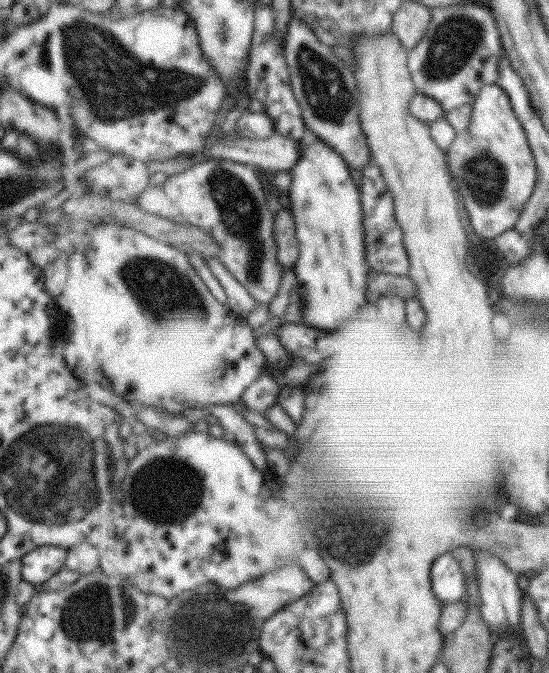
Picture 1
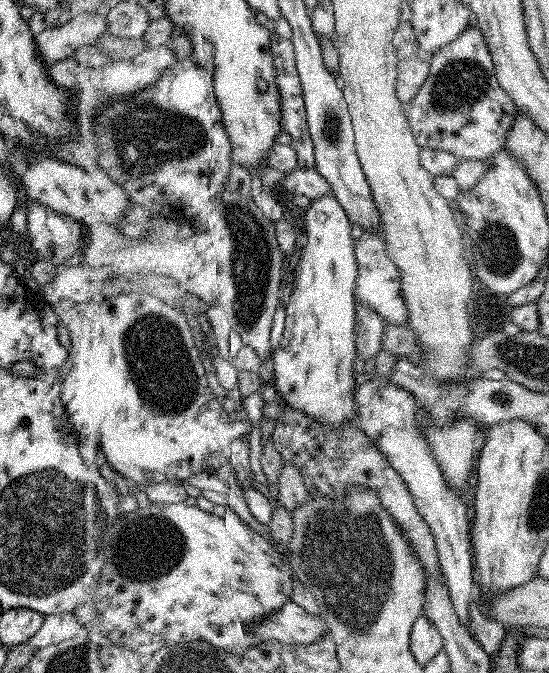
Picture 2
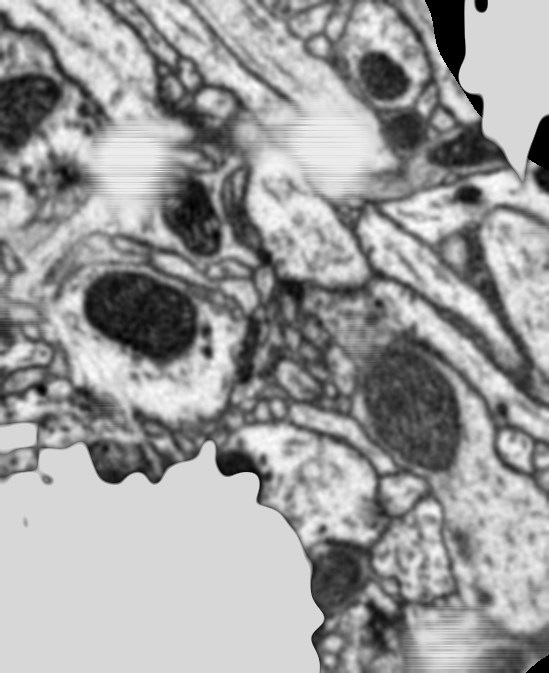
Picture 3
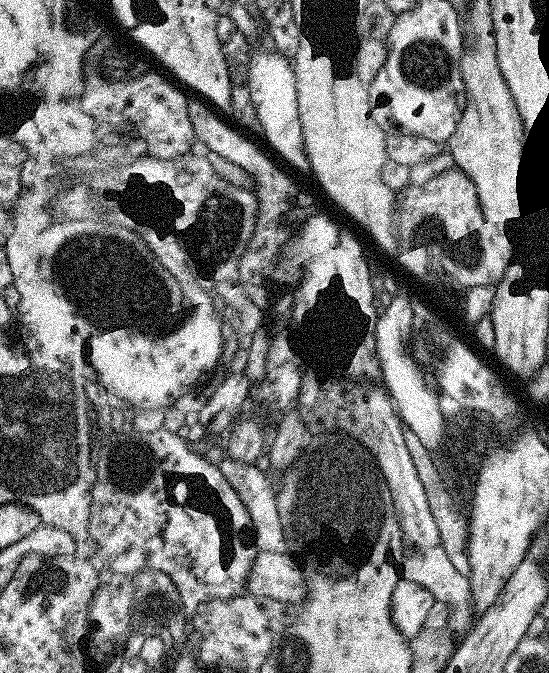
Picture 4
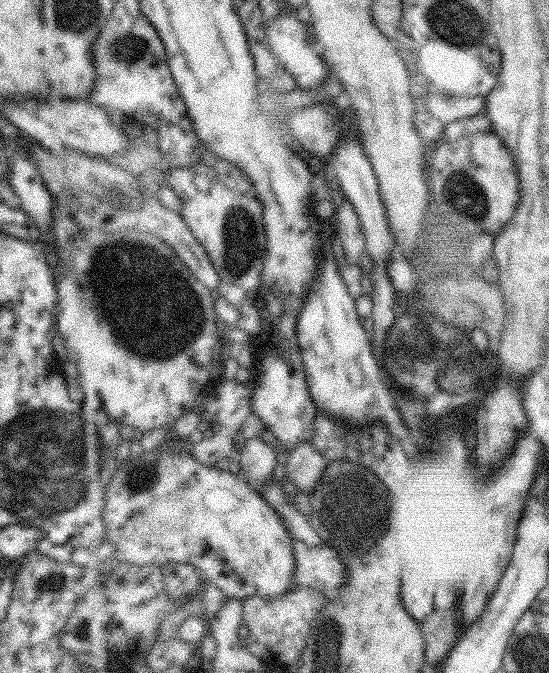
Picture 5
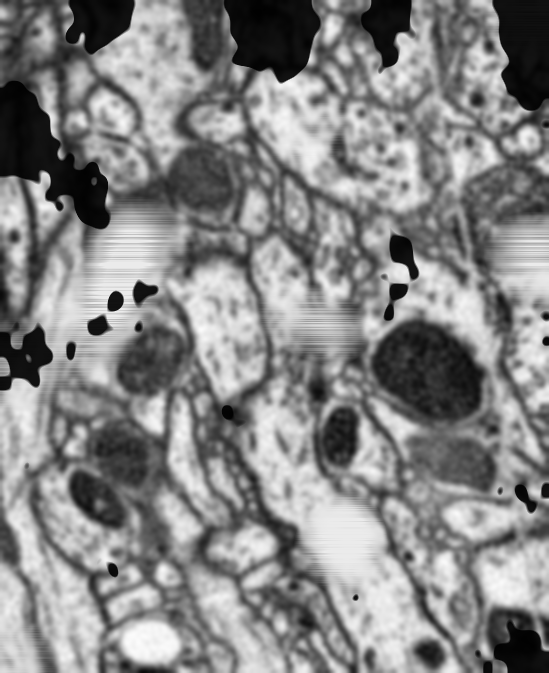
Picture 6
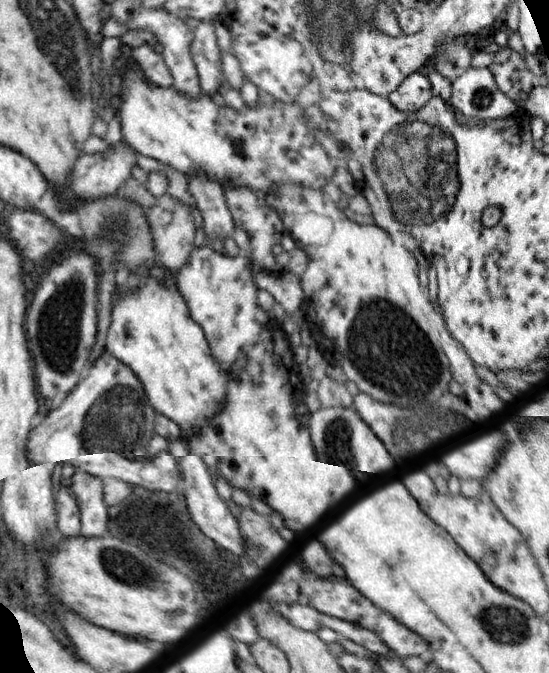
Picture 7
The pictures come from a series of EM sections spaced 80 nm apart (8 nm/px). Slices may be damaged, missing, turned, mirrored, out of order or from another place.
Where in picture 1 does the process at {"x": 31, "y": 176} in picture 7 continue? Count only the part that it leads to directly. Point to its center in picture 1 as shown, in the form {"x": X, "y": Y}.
{"x": 449, "y": 581}

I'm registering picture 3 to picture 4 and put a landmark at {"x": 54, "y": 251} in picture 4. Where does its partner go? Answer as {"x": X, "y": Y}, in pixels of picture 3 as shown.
{"x": 80, "y": 311}

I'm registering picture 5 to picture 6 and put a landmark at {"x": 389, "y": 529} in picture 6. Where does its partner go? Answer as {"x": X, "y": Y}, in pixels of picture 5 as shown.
{"x": 190, "y": 133}

